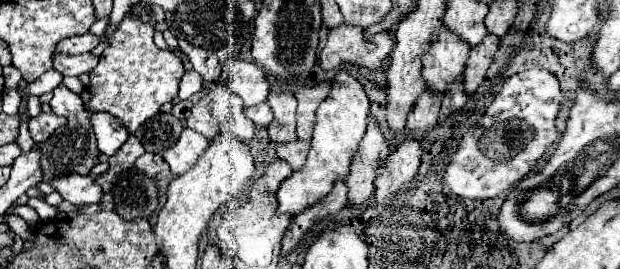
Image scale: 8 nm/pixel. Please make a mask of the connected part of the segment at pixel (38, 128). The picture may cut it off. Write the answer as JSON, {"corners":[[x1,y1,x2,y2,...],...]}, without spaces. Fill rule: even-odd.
{"corners":[[42,112,36,118,30,118,30,136,34,138,34,142,44,142,58,126,66,124,64,118,58,118,56,114,46,114]]}

